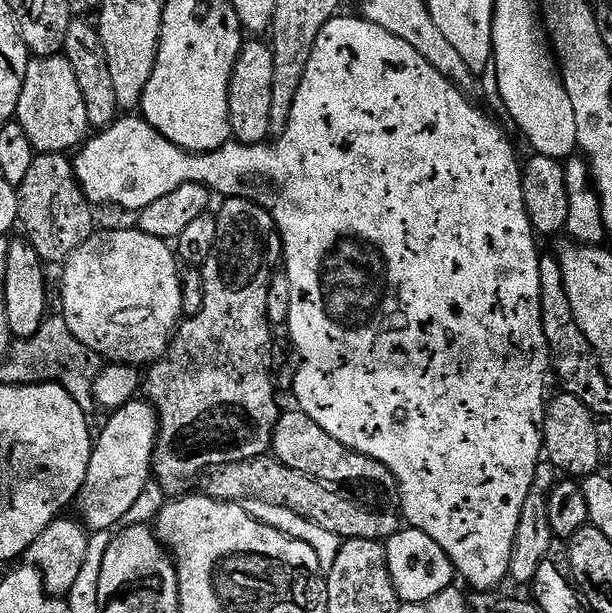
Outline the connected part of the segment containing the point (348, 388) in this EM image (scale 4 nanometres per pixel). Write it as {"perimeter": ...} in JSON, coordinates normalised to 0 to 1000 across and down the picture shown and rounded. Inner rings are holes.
{"perimeter":[[[549,26],[541,29],[538,39],[531,39],[531,46],[525,46],[525,59],[518,59],[518,72],[511,72],[511,91],[505,91],[505,111],[498,111],[498,131],[492,131],[492,145],[485,148],[485,163],[479,170],[479,183],[472,183],[472,202],[466,209],[466,215],[454,220],[448,228],[422,238],[402,238],[399,232],[379,228],[368,233],[361,241],[345,246],[343,251],[312,251],[307,245],[296,243],[289,235],[270,228],[270,222],[263,222],[263,215],[257,215],[248,209],[234,191],[201,189],[181,206],[176,206],[173,212],[160,214],[154,220],[157,225],[152,227],[154,223],[150,223],[121,253],[123,285],[129,295],[129,305],[136,310],[144,330],[162,339],[193,338],[201,344],[225,346],[243,333],[250,333],[250,326],[263,326],[263,320],[276,320],[276,313],[289,313],[289,307],[296,307],[296,300],[309,300],[310,297],[337,303],[340,310],[350,313],[356,321],[359,316],[359,325],[404,323],[410,330],[418,330],[426,339],[433,339],[440,346],[440,352],[446,352],[449,369],[456,375],[456,385],[462,390],[461,426],[466,429],[466,444],[472,450],[472,483],[475,486],[472,522],[466,537],[469,546],[475,551],[480,576],[485,584],[495,589],[489,597],[489,605],[482,610],[482,643],[489,648],[489,656],[485,656],[487,667],[498,670],[518,692],[525,692],[525,698],[531,698],[531,705],[538,705],[538,711],[544,711],[544,718],[557,718],[557,724],[564,724],[564,731],[582,734],[623,757],[629,757],[629,763],[636,763],[636,770],[642,770],[645,778],[649,814],[652,812],[654,822],[658,824],[655,838],[662,847],[663,856],[694,868],[694,874],[714,881],[714,887],[721,887],[721,894],[730,902],[737,918],[743,922],[745,938],[752,945],[758,943],[766,954],[778,956],[783,962],[802,962],[807,956],[819,954],[822,948],[827,951],[835,933],[835,907],[842,876],[845,874],[845,855],[851,855],[851,829],[858,829],[858,816],[871,803],[873,793],[868,791],[874,786],[874,759],[879,757],[881,747],[884,754],[884,742],[887,741],[887,705],[884,700],[891,674],[891,648],[887,649],[887,641],[894,636],[894,610],[897,617],[904,604],[900,569],[891,555],[887,524],[884,522],[884,444],[881,442],[884,409],[868,396],[871,392],[876,393],[877,383],[874,374],[868,370],[868,361],[858,339],[851,264],[842,259],[842,245],[835,240],[835,232],[828,227],[827,215],[806,194],[794,192],[763,162],[768,158],[758,148],[748,147],[734,129],[721,124],[721,117],[714,117],[714,111],[708,111],[708,104],[701,104],[701,98],[694,98],[694,91],[688,91],[688,85],[680,85],[675,80],[675,72],[662,72],[662,65],[649,65],[649,59],[642,59],[642,52],[629,52],[629,46],[623,46],[608,36],[598,36],[592,26],[580,26],[580,29],[560,28]],[[618,93],[623,100],[634,101],[639,106],[639,127],[645,132],[647,144],[658,147],[665,140],[667,150],[672,152],[642,155],[639,173],[600,173],[600,145],[613,147],[619,140]]]}

